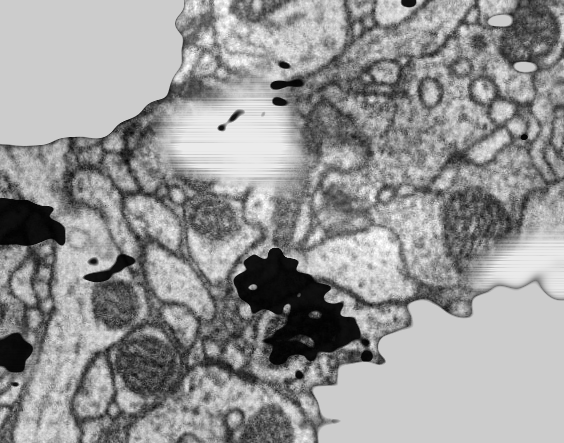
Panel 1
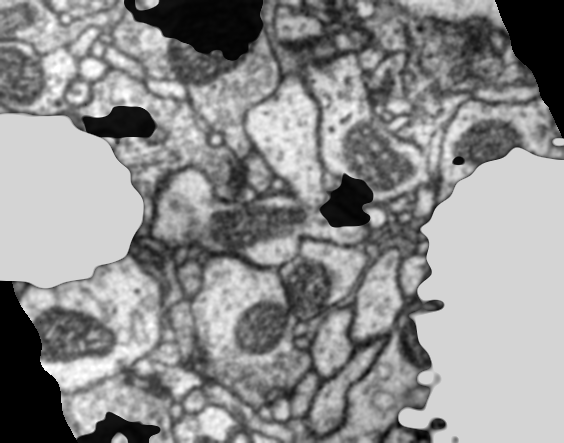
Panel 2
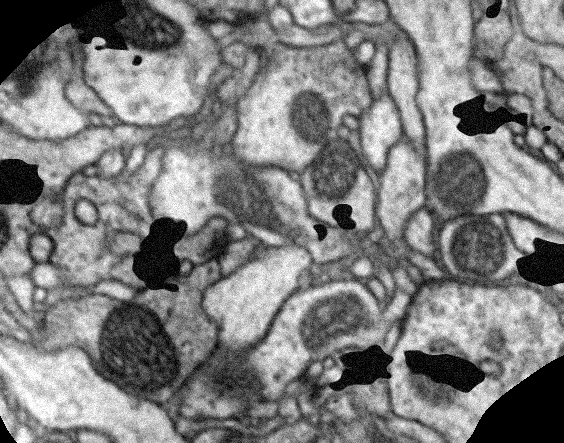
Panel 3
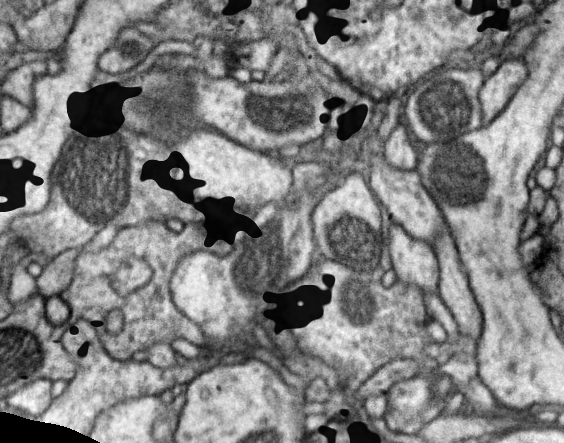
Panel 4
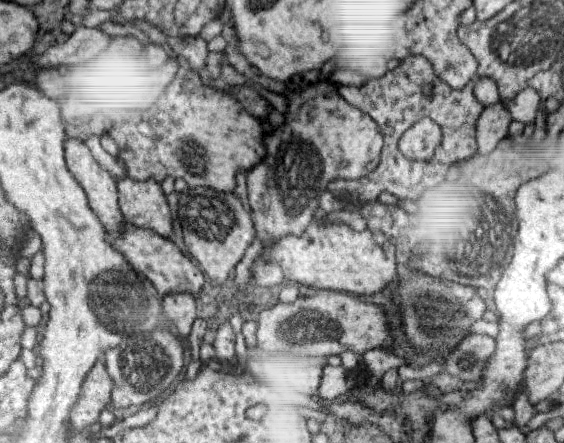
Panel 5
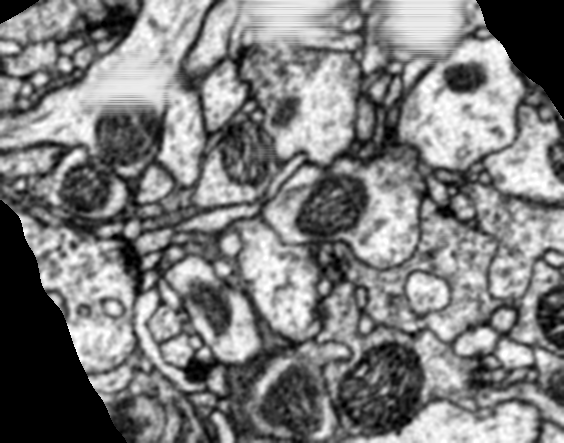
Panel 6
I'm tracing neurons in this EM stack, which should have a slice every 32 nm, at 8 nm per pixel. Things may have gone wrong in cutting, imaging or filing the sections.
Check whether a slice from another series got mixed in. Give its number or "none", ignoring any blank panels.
none

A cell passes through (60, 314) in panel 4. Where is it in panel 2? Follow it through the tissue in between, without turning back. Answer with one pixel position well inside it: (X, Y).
(78, 93)

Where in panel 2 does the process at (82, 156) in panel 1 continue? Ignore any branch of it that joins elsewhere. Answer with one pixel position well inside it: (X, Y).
(302, 433)

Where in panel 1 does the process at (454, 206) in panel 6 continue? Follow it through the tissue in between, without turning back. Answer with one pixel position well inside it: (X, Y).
(383, 72)

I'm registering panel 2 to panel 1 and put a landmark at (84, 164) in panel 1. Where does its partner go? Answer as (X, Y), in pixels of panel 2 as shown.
(313, 425)

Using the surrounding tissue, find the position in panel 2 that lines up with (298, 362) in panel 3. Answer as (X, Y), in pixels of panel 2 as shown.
(360, 103)

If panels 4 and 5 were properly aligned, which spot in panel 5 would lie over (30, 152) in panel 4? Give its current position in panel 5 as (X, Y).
(543, 241)

